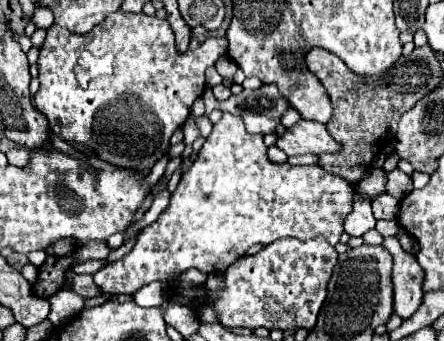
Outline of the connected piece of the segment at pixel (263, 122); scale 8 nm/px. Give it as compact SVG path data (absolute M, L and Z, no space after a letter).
M274 84L260 86L258 90L242 90L238 96L230 96L224 102L218 102L208 88L202 98L206 98L206 104L210 102L210 110L220 108L222 112L240 114L246 130L252 134L274 132L274 128L280 124L282 110L288 106Z

